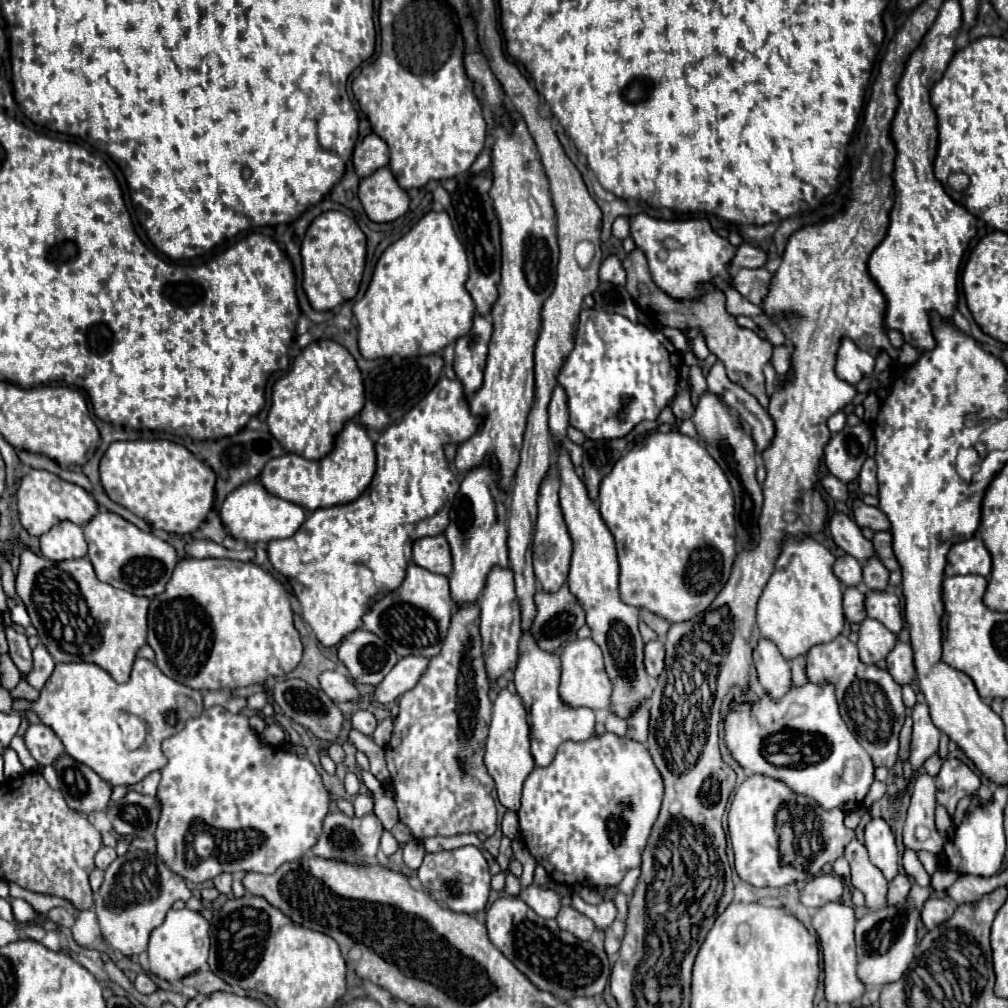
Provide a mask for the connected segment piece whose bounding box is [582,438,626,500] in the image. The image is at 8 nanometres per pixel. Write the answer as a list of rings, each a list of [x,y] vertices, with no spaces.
[[[618,438],[618,440],[586,440],[582,444],[584,448],[584,460],[582,460],[582,468],[584,468],[584,484],[588,488],[588,494],[592,500],[598,498],[598,486],[602,482],[602,478],[612,470],[614,462],[622,456],[624,448],[626,448],[626,440]]]

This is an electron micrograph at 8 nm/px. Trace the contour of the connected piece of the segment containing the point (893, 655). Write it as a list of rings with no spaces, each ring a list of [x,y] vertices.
[[[896,642],[896,648],[888,654],[886,664],[888,664],[888,672],[900,686],[912,684],[916,680],[916,666],[910,644]]]

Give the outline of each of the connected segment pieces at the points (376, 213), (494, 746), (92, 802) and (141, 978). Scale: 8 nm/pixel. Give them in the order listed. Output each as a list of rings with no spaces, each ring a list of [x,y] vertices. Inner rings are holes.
[[[384,166],[360,180],[358,198],[372,222],[392,222],[408,210],[410,198]]]
[[[506,688],[498,692],[492,704],[492,720],[490,720],[488,738],[486,738],[484,764],[496,784],[500,804],[516,812],[520,806],[522,784],[528,778],[528,774],[534,770],[534,758],[530,754],[530,726],[528,726],[526,708],[522,704],[522,698],[518,694],[508,692]]]
[[[68,754],[58,758],[54,764],[60,778],[60,792],[66,804],[74,812],[104,812],[110,806],[112,786],[104,782],[94,770],[76,762]]]
[[[140,972],[140,974],[136,976],[134,986],[136,986],[136,990],[142,992],[142,994],[152,994],[152,992],[158,988],[158,986],[152,982],[152,978],[150,978],[148,974],[144,974],[144,972]]]

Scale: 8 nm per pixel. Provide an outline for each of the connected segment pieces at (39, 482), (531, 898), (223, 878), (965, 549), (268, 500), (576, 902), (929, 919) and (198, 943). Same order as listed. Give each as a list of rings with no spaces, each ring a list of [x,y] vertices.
[[[32,468],[22,476],[18,484],[16,510],[20,524],[26,528],[26,532],[32,536],[42,536],[46,530],[50,530],[50,526],[54,526],[56,520],[70,520],[74,524],[90,522],[90,518],[94,518],[94,514],[98,512],[98,504],[92,498],[92,494],[86,492],[84,488],[60,480],[56,474],[48,470]]]
[[[530,884],[526,890],[520,892],[520,898],[524,898],[524,902],[536,910],[536,914],[540,914],[542,918],[554,918],[560,910],[560,898],[558,894],[550,892],[550,890],[542,890],[540,886]]]
[[[220,874],[220,876],[216,876],[212,882],[214,882],[214,888],[216,888],[220,894],[226,894],[226,896],[232,894],[232,888],[230,888],[232,876],[230,876],[230,874]]]
[[[968,538],[950,548],[944,576],[954,576],[954,574],[988,576],[990,568],[992,568],[992,562],[984,542],[980,538]]]
[[[250,480],[240,484],[236,490],[232,490],[226,496],[220,508],[220,518],[234,538],[244,540],[246,544],[256,544],[256,542],[270,542],[278,538],[290,538],[290,534],[294,534],[302,526],[302,522],[306,520],[306,514],[302,506],[282,500],[270,494],[264,488],[264,484],[260,484],[258,480]]]
[[[574,894],[570,906],[574,910],[578,910],[580,914],[584,914],[586,918],[590,918],[596,924],[596,930],[606,930],[616,918],[616,906],[614,906],[612,900],[606,900],[606,902],[600,902],[600,904],[588,904],[580,896]]]
[[[930,898],[930,902],[926,902],[924,912],[922,912],[922,922],[928,930],[940,926],[942,922],[946,922],[952,914],[954,914],[956,906],[946,900],[946,898]]]
[[[188,908],[168,910],[164,922],[150,932],[150,944],[148,944],[150,970],[168,982],[180,982],[184,976],[204,968],[210,948],[208,928],[210,924],[198,912],[192,912]]]

